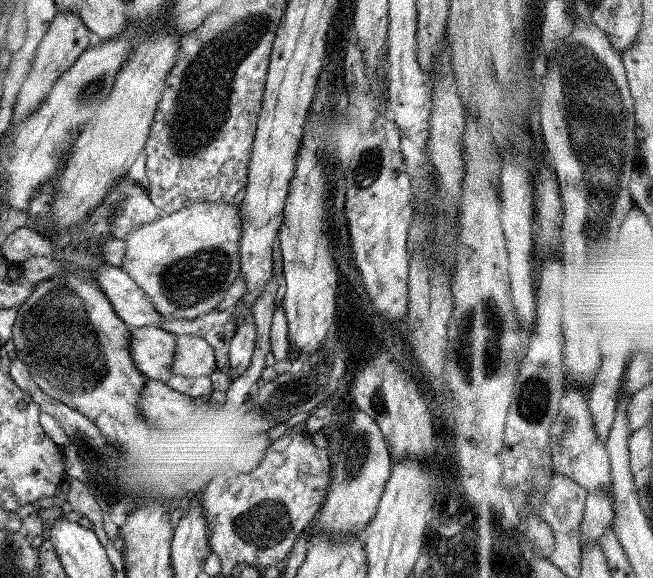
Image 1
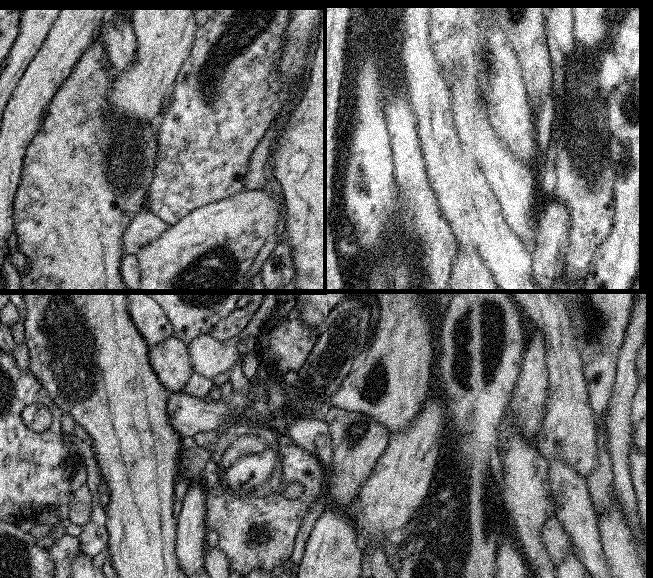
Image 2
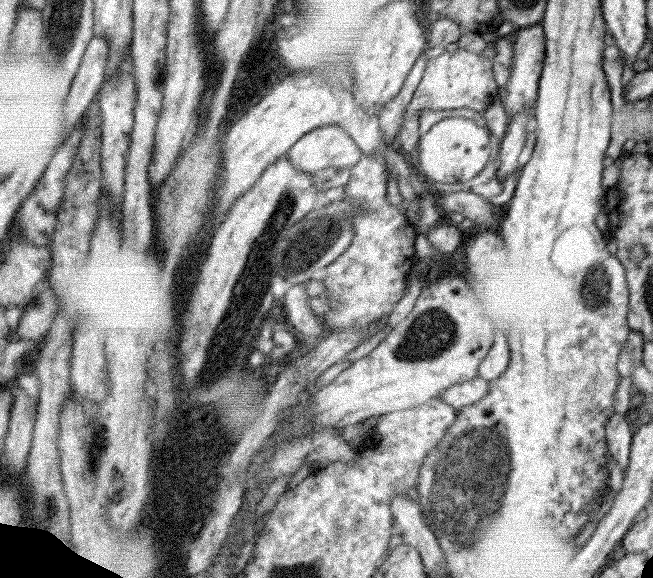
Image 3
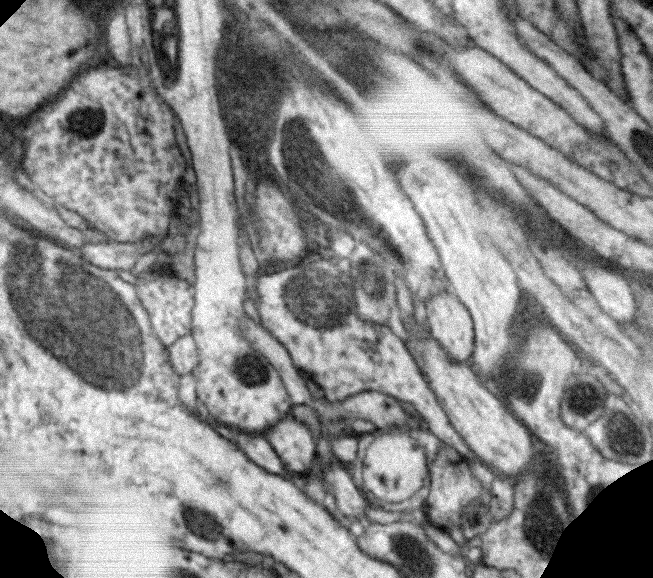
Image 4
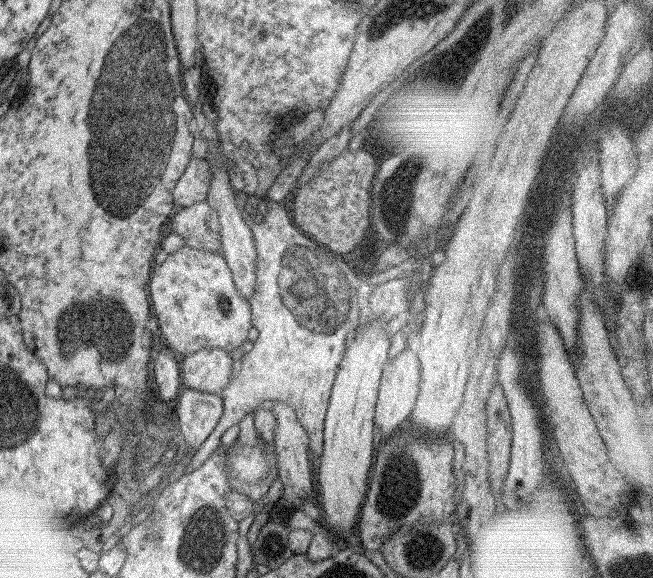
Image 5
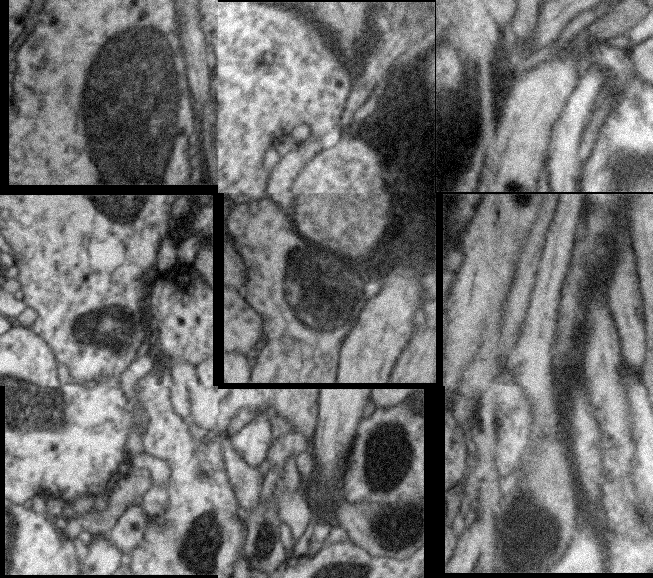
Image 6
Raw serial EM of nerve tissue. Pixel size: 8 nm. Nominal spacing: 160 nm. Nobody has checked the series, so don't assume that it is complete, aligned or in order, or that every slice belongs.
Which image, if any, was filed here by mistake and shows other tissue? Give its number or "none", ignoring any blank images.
none

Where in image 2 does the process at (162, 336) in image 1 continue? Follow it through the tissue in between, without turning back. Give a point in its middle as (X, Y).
(171, 361)

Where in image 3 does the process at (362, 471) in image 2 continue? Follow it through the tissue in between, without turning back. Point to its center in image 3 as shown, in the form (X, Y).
(330, 146)

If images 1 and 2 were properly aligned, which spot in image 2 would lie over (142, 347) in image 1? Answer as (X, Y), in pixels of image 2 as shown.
(147, 351)

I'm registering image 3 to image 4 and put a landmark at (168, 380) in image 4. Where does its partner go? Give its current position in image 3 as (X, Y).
(479, 388)

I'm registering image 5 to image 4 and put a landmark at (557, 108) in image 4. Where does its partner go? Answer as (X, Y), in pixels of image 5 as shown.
(603, 333)

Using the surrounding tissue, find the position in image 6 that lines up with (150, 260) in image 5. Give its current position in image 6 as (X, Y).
(151, 271)

